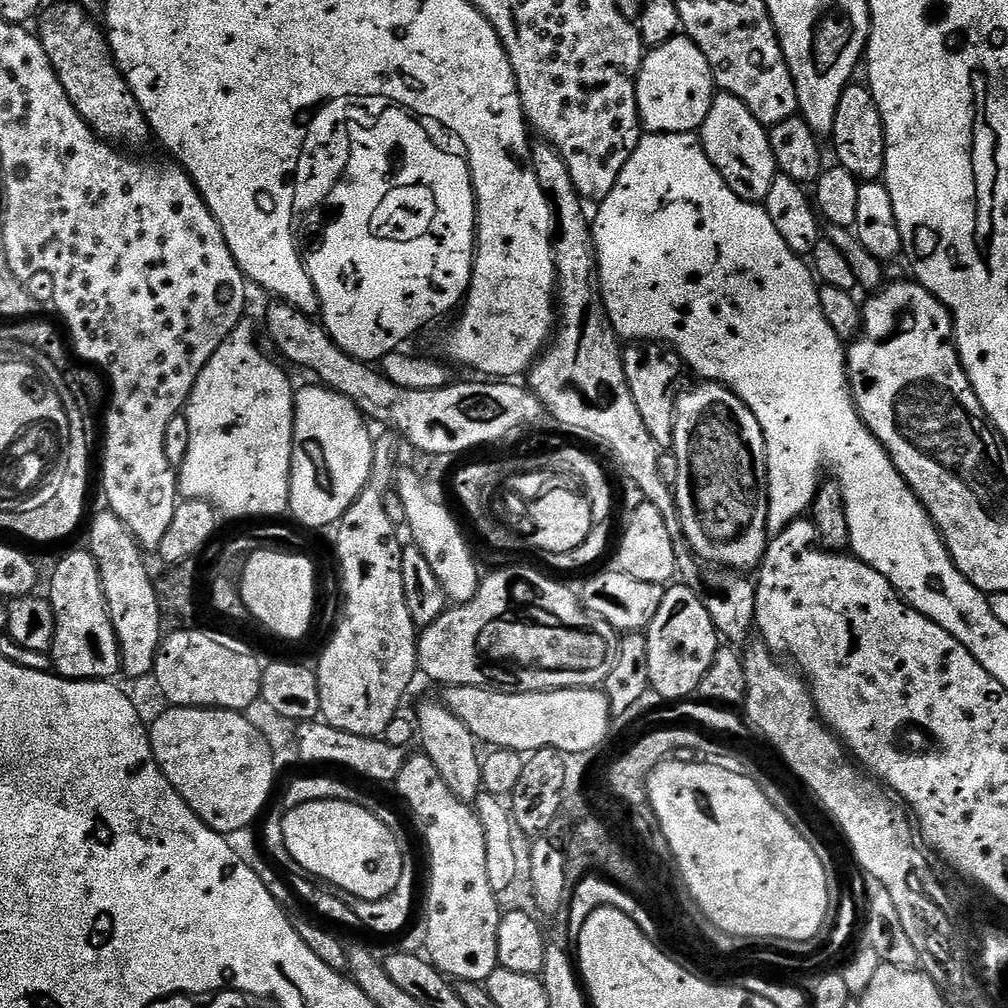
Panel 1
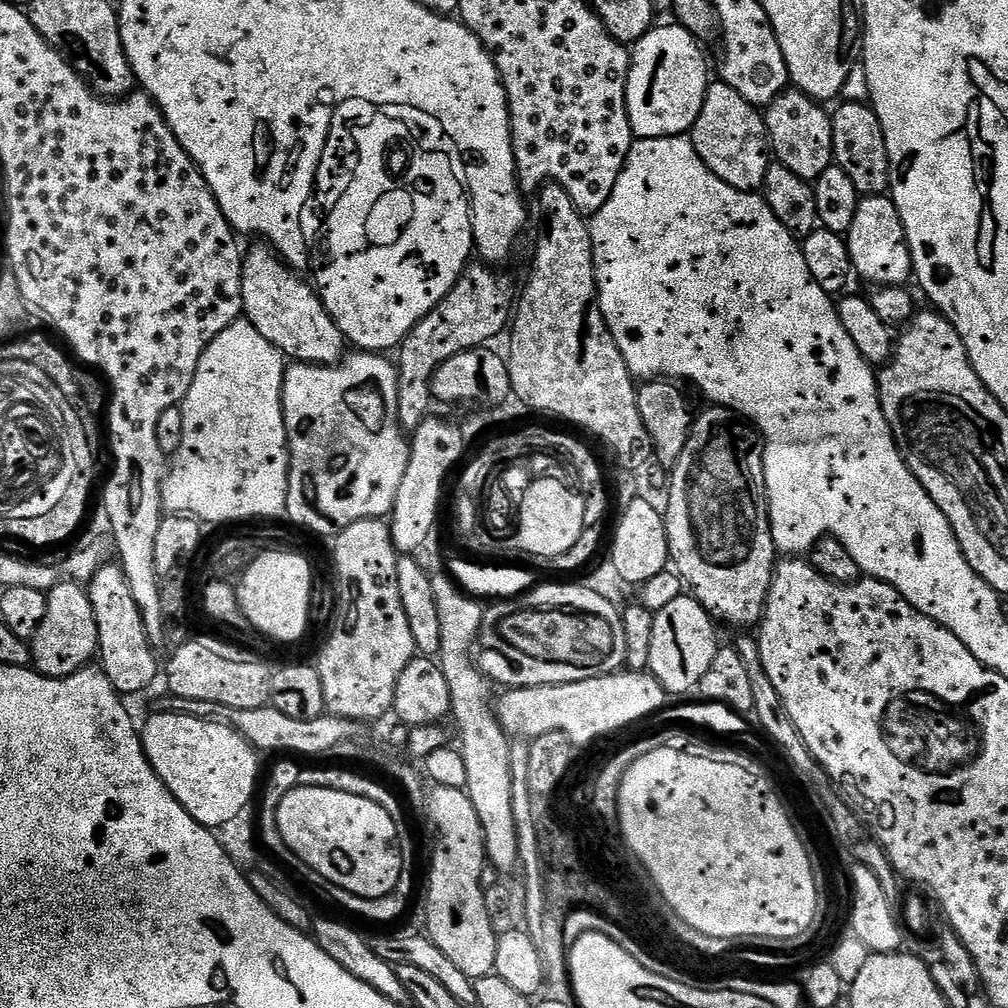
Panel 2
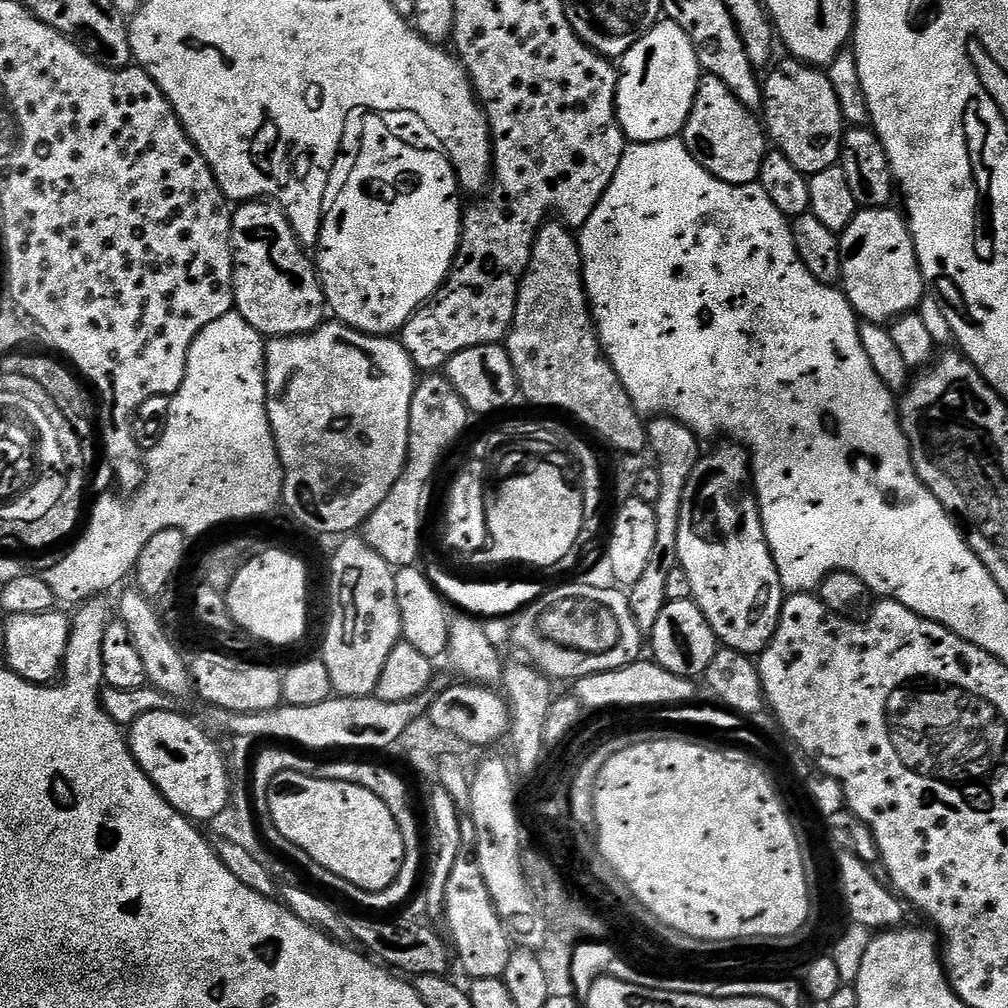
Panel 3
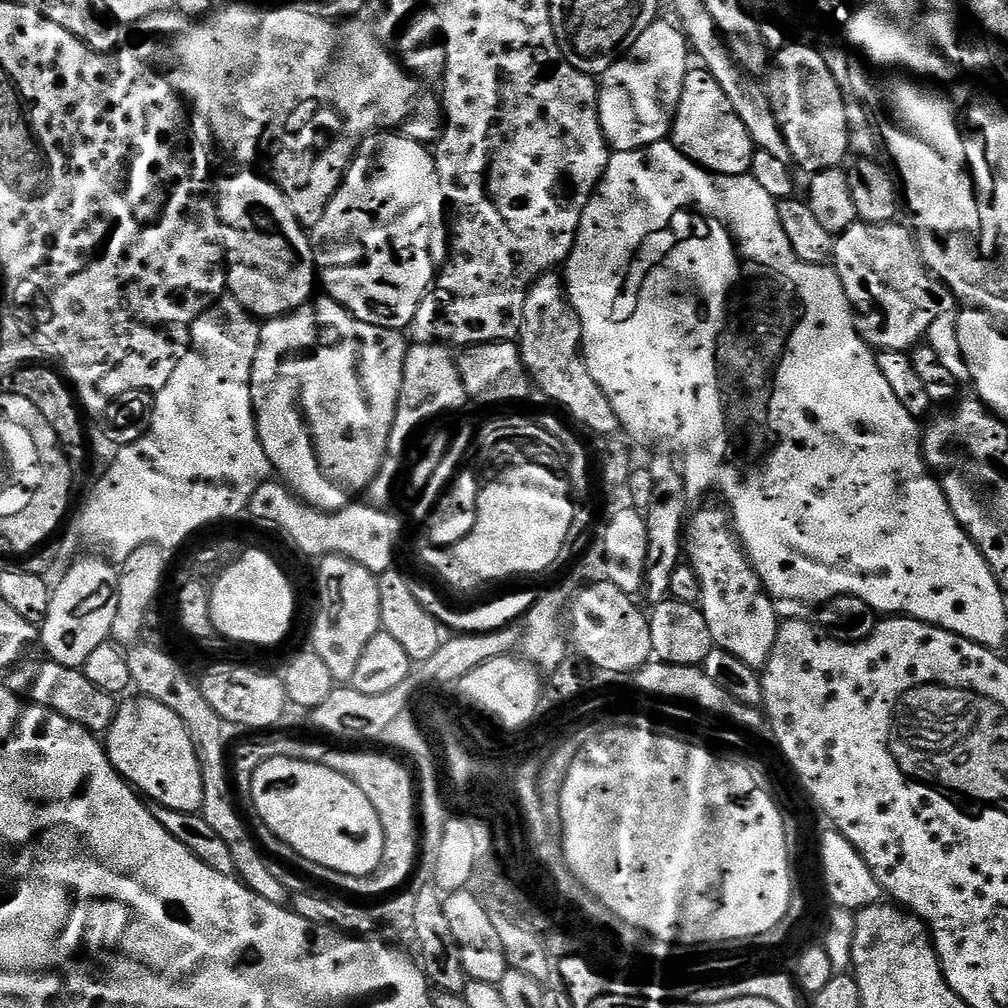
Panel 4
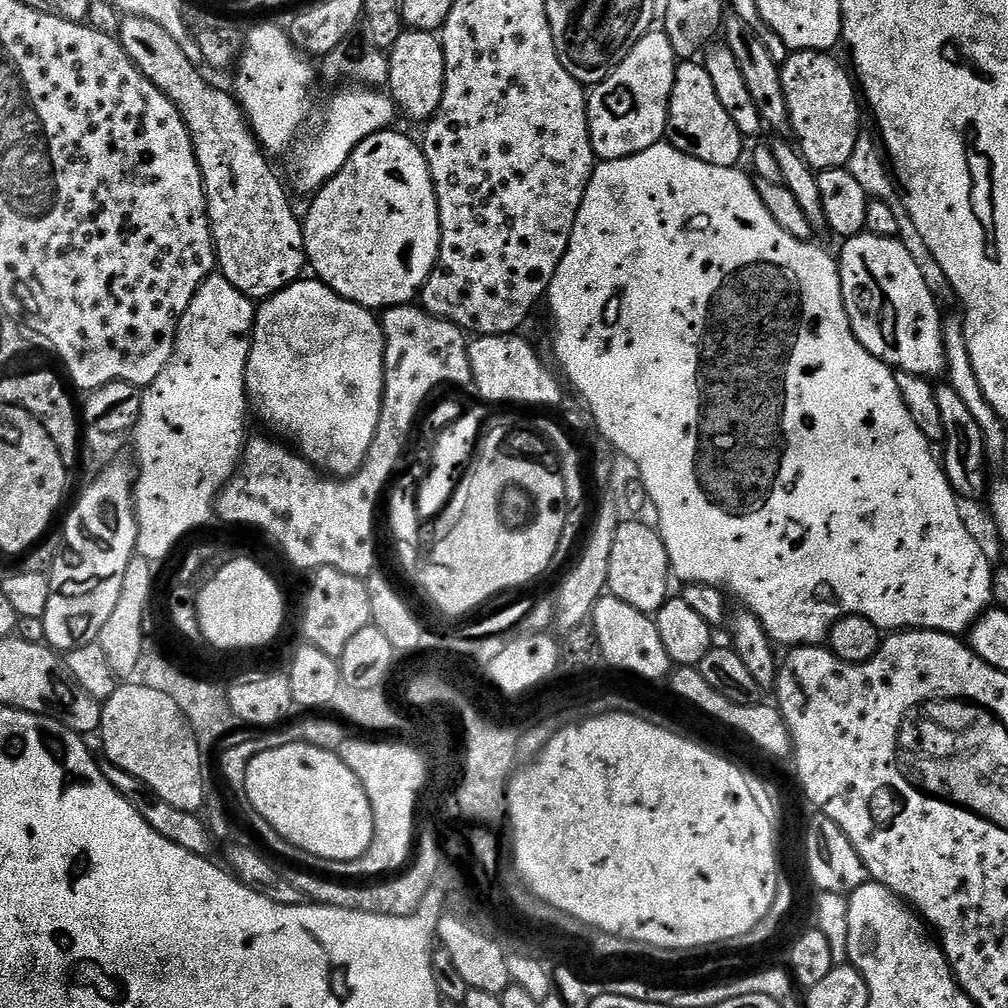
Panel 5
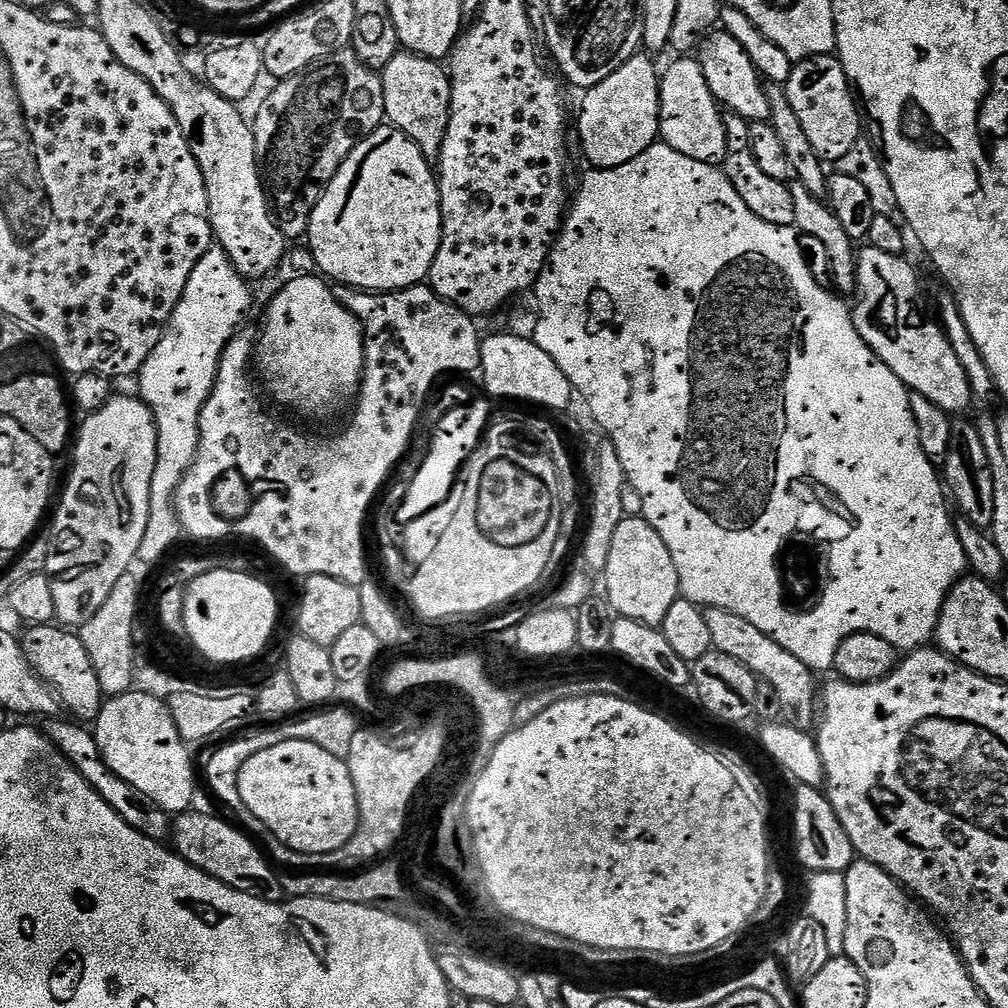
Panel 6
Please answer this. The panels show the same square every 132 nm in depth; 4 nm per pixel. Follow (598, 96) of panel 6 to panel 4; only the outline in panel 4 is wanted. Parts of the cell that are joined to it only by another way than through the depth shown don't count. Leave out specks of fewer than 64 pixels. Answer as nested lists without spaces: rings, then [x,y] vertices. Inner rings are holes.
[[[657,18],[650,26],[646,26],[646,30],[642,30],[642,38],[634,42],[632,49],[620,57],[614,66],[610,66],[610,70],[604,72],[599,85],[600,121],[609,149],[629,152],[669,139],[672,119],[676,117],[678,102],[682,98],[682,82],[690,67],[688,38],[675,23],[672,24],[667,24],[664,18]]]

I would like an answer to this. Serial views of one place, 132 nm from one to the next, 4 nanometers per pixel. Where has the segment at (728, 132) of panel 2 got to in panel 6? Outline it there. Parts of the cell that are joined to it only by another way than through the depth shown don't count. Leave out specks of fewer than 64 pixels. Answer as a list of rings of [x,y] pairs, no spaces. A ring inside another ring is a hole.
[[[684,54],[669,66],[663,69],[660,78],[660,134],[659,139],[669,144],[678,154],[686,154],[686,158],[694,158],[694,162],[723,165],[726,158],[726,126],[724,112],[711,93],[709,83],[703,74],[702,66],[696,58]]]

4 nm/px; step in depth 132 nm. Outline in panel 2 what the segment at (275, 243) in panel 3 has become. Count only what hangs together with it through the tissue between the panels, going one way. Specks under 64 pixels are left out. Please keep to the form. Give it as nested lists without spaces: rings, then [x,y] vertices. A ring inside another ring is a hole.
[[[256,242],[252,249],[243,253],[242,266],[242,302],[243,315],[270,342],[283,352],[289,361],[302,364],[339,364],[346,355],[346,341],[342,330],[332,320],[326,306],[320,300],[319,291],[311,283],[304,281],[305,277],[294,268],[289,268],[274,249],[263,242]]]

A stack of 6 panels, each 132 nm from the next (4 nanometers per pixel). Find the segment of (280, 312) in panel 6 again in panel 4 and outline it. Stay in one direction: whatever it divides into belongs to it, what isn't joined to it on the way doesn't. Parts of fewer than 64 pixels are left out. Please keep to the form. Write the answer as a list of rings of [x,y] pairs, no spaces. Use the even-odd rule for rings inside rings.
[[[327,294],[317,295],[302,306],[298,306],[298,310],[287,312],[285,316],[273,316],[260,324],[260,337],[250,374],[250,394],[252,395],[252,413],[256,415],[256,433],[262,442],[262,450],[266,450],[266,458],[272,464],[272,472],[281,476],[277,477],[283,481],[292,495],[297,496],[312,508],[316,508],[320,512],[342,510],[359,497],[356,496],[359,492],[360,495],[367,493],[374,478],[380,472],[384,455],[388,449],[390,430],[394,426],[398,398],[402,390],[404,356],[409,350],[409,345],[404,344],[404,340],[406,341],[406,336],[403,331],[382,326],[370,326],[370,322],[362,322],[351,316],[338,301],[333,300]]]

